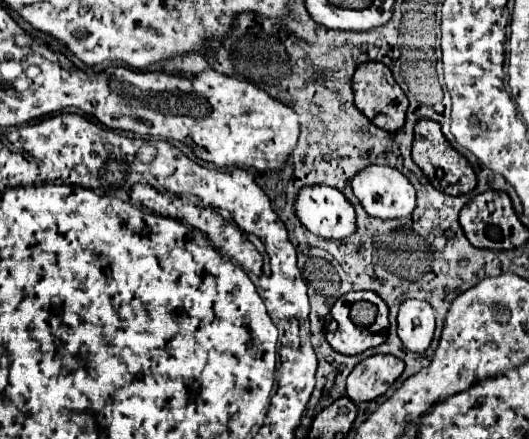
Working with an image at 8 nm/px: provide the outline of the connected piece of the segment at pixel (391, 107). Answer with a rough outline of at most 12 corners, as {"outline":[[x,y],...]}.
{"outline":[[382,63],[356,69],[356,107],[380,129],[400,131],[408,99]]}

